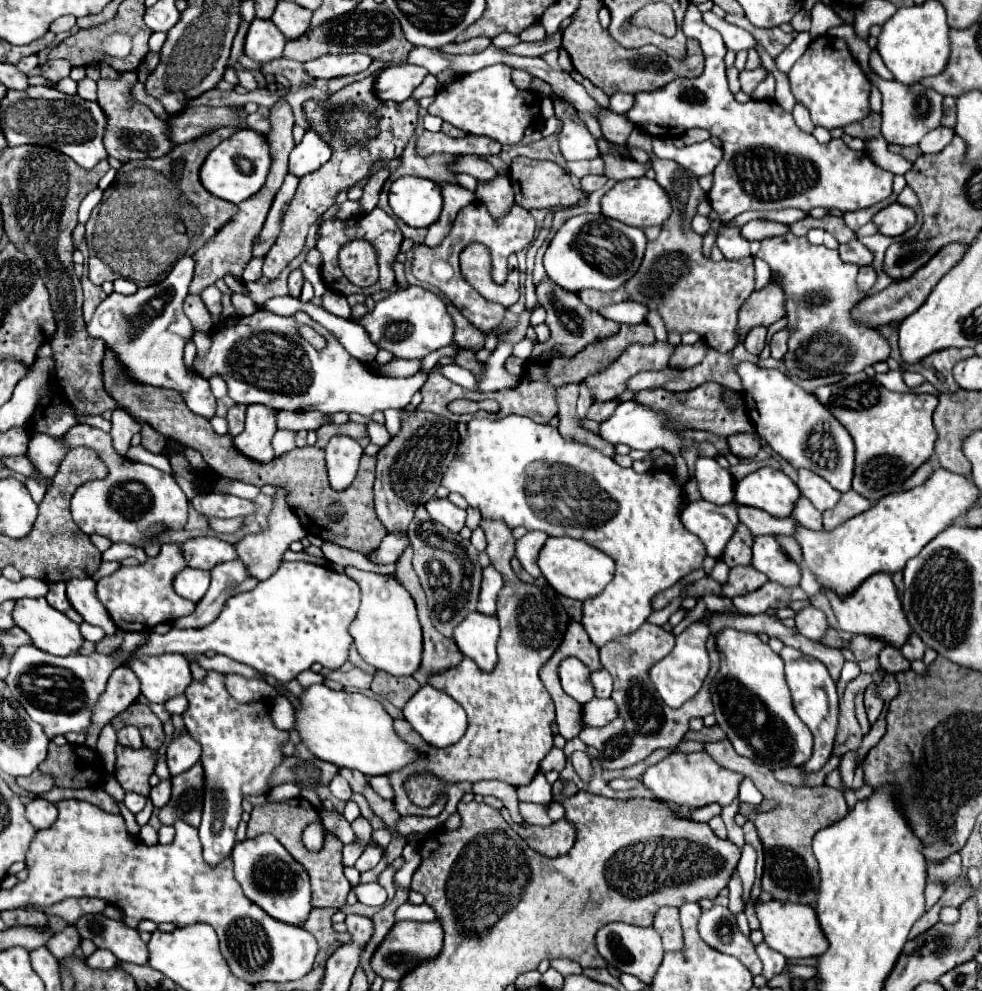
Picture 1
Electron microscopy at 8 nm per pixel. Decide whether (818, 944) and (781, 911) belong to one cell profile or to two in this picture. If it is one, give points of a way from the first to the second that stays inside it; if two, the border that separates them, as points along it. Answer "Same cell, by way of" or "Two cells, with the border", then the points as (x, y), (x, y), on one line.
Same cell, by way of (803, 942)

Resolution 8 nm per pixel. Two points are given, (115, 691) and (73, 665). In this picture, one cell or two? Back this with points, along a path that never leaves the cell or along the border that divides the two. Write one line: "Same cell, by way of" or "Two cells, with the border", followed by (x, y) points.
Two cells, with the border (87, 735), (93, 727), (92, 712), (94, 706), (96, 706), (100, 696), (104, 693), (112, 672), (121, 665)

